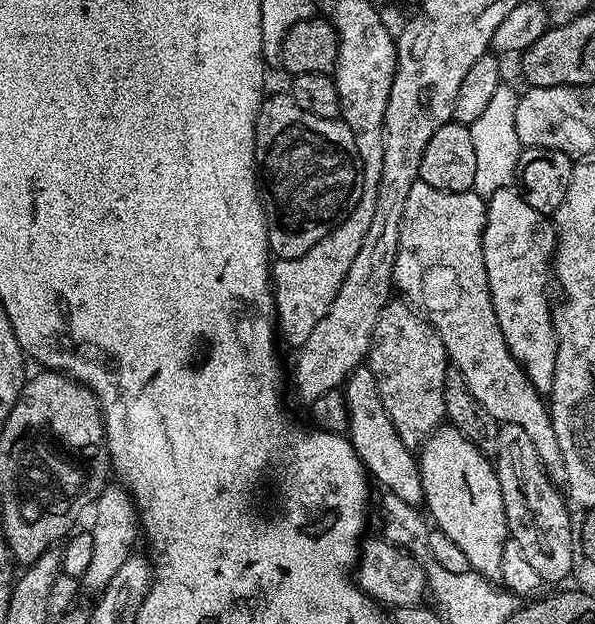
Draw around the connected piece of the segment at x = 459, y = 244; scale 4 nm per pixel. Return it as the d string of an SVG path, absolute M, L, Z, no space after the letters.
M418 182L413 185L413 189L409 189L409 197L405 197L405 213L401 217L401 237L397 245L397 261L393 265L393 284L396 292L404 291L406 302L414 305L425 316L431 328L443 338L443 344L447 350L447 358L450 366L455 367L461 377L465 377L465 385L469 385L469 391L473 393L473 397L477 397L477 401L485 409L485 413L493 413L493 417L498 419L500 424L512 423L513 425L521 425L521 429L525 429L525 433L529 436L529 441L533 441L534 458L539 458L538 466L547 470L547 475L552 484L566 484L565 465L561 457L561 445L557 445L557 433L553 433L553 421L548 404L545 402L544 396L529 381L529 377L523 371L523 366L513 357L513 353L509 351L509 345L505 343L505 333L501 333L501 325L497 325L497 313L493 313L493 297L489 293L489 277L485 273L485 253L483 252L483 230L485 229L485 221L487 220L487 205L484 196L478 195L475 190L462 191L461 193L449 193L448 191L438 191L433 189L433 185L425 182Z

